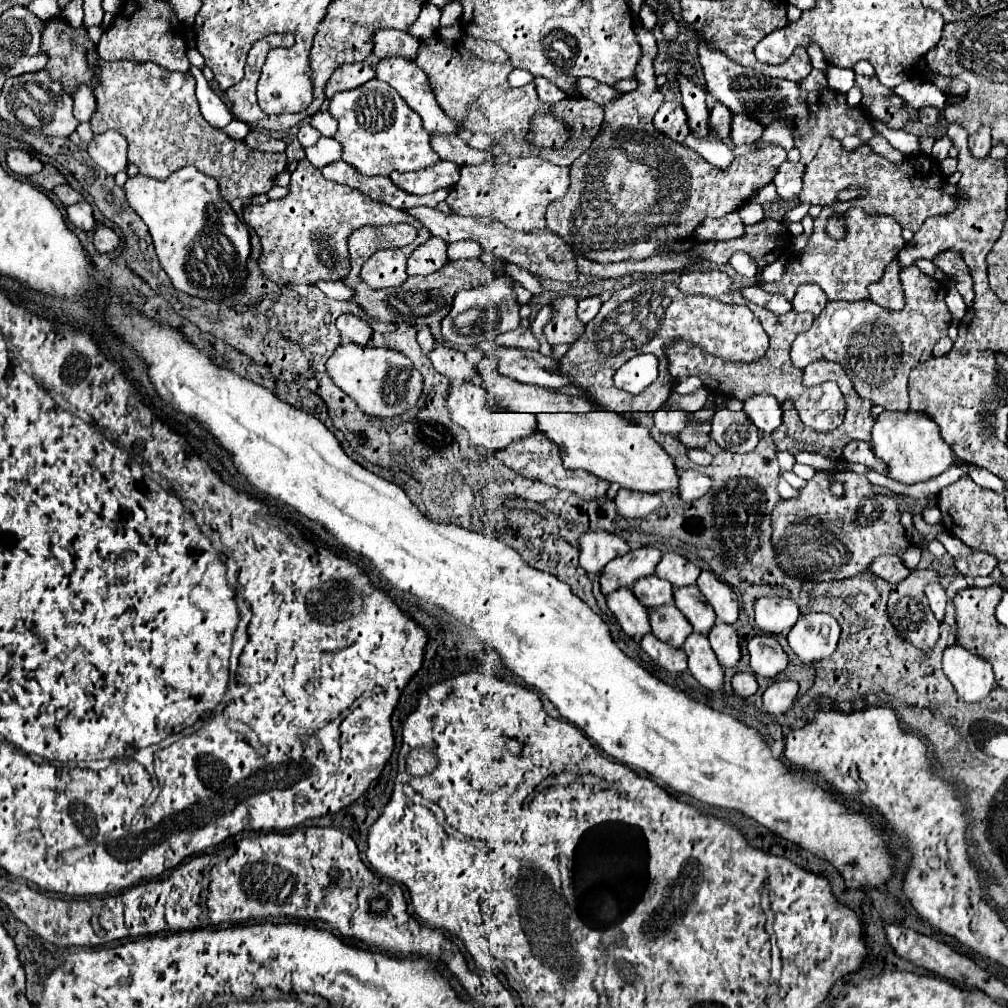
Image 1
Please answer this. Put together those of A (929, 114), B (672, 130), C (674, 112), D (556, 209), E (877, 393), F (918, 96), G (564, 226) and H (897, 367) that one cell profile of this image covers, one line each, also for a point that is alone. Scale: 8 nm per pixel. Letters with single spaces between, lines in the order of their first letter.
A
B C
D G
E H
F

